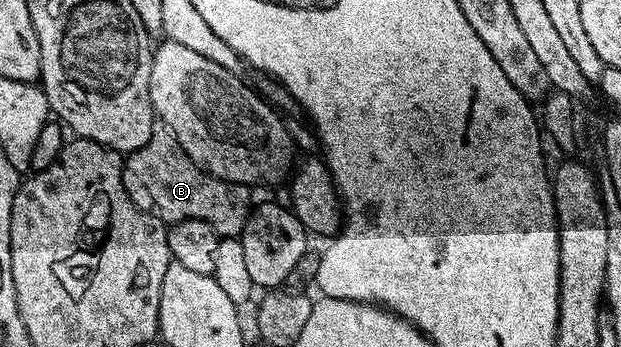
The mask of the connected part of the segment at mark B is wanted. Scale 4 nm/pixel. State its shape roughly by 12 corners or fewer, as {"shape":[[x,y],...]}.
{"shape":[[164,122],[128,155],[162,222],[238,237],[250,187],[206,174]]}

